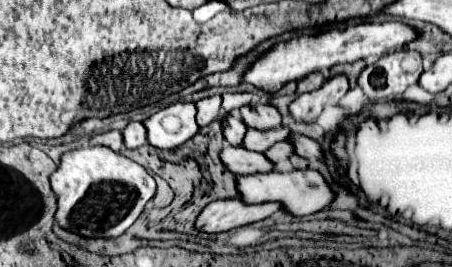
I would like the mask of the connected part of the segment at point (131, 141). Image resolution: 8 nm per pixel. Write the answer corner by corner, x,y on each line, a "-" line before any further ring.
130,121
122,133
124,133
124,145
128,149
136,149
136,147
144,145
146,139
148,139
146,127
142,123
138,123
138,121

